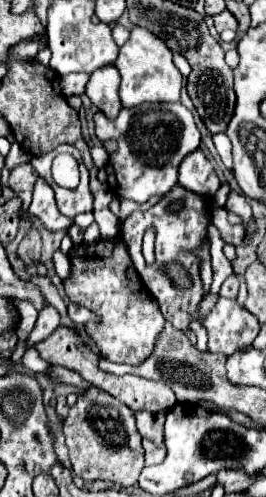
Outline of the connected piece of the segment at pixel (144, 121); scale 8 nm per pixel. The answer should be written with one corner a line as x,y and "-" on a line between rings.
182,102
122,108
116,120
108,120
102,112
96,112
94,124
100,142
118,142
118,150
108,154
108,186
116,196
134,200
136,204
144,204
154,194
168,194
178,184
178,166
182,158
200,148
200,132
194,116

